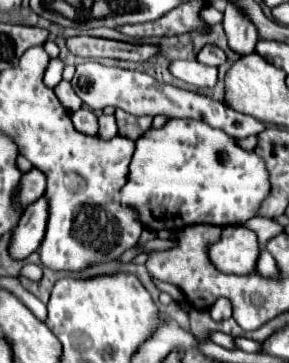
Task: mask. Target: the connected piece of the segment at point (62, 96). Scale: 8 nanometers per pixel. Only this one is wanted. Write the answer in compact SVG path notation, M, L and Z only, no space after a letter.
M70 85L70 89L66 89L66 91L58 91L56 97L62 101L62 105L64 105L68 111L76 111L76 109L80 109L80 105L82 105L82 101L80 101L78 95L74 93L72 85Z

